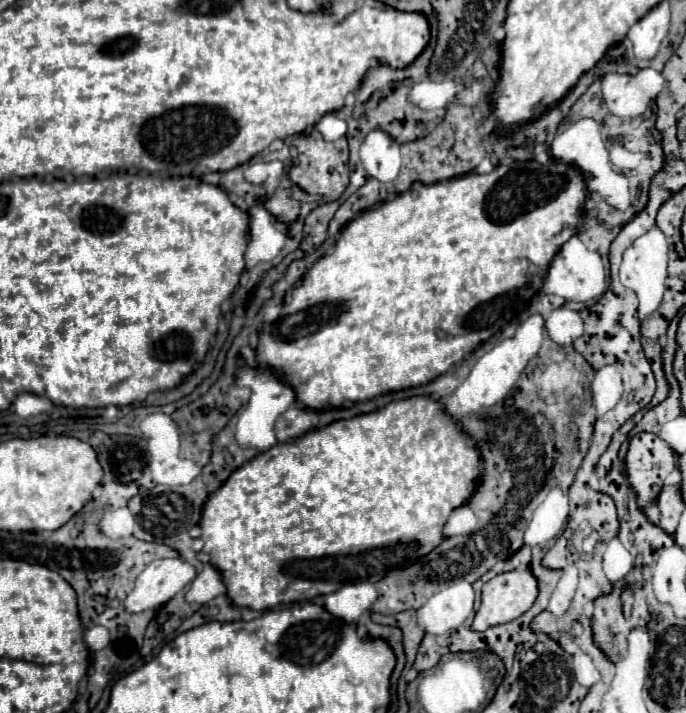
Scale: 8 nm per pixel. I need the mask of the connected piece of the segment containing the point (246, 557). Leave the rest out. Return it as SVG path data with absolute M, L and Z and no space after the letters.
M421 395L403 401L393 401L373 413L357 415L351 417L349 421L347 419L333 421L323 429L317 429L297 439L297 445L293 441L283 445L277 443L275 447L259 453L257 459L239 467L223 483L223 489L219 489L219 493L211 493L211 501L207 501L207 509L203 509L203 521L201 521L201 539L205 543L203 551L211 555L211 565L215 565L223 573L227 595L231 597L233 605L249 607L253 611L265 611L277 607L279 603L303 601L303 599L313 599L317 595L327 595L341 589L347 583L359 583L359 581L375 583L389 571L411 565L441 545L441 541L445 539L443 527L451 511L463 507L473 495L471 489L475 481L481 477L479 467L481 467L481 449L477 445L469 445L469 435L461 429L459 421L445 411L443 403L437 397Z

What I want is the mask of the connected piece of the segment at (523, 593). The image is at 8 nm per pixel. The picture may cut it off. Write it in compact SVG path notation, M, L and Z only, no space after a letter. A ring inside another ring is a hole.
M517 569L517 571L495 575L481 589L481 607L479 607L471 627L475 631L485 631L487 627L509 623L509 621L517 619L519 615L523 615L527 609L531 609L537 595L539 595L539 581L537 581L537 577L533 575L531 569L525 569L525 571Z

